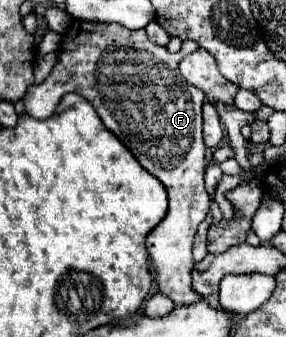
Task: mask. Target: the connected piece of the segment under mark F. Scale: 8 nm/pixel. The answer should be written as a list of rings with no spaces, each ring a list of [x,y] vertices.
[[[74,18],[68,30],[64,32],[64,40],[58,50],[58,62],[54,64],[50,76],[36,86],[30,86],[24,98],[26,112],[38,120],[44,120],[56,112],[56,104],[68,92],[84,96],[102,118],[104,126],[114,132],[124,146],[134,154],[134,158],[154,174],[168,190],[168,212],[164,220],[148,234],[146,250],[150,262],[156,272],[156,282],[160,294],[168,296],[176,306],[188,306],[204,300],[192,288],[192,242],[198,224],[206,218],[210,210],[210,198],[204,190],[204,170],[206,170],[206,146],[202,140],[202,102],[204,92],[188,84],[180,72],[178,62],[198,48],[196,42],[184,40],[180,52],[168,52],[164,46],[158,46],[148,40],[144,30],[126,30],[120,24],[102,24],[102,22],[84,22]]]

